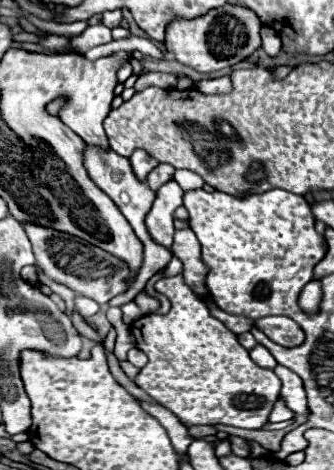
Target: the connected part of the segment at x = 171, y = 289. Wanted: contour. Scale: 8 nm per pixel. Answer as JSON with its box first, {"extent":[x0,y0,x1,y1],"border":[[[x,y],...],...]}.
{"extent":[131,274,281,428],"border":[[[181,274],[159,280],[159,282],[155,284],[155,290],[161,292],[161,294],[165,294],[165,296],[169,298],[171,308],[169,308],[167,314],[145,314],[145,316],[137,318],[137,320],[131,324],[131,332],[133,332],[133,336],[135,336],[135,340],[137,340],[137,348],[141,348],[141,350],[147,354],[147,358],[149,358],[147,366],[141,368],[139,376],[135,378],[135,384],[137,384],[139,388],[143,388],[151,398],[155,398],[161,406],[169,408],[169,410],[171,410],[183,424],[187,424],[187,426],[191,426],[191,424],[227,424],[227,426],[239,426],[239,428],[263,428],[265,424],[269,424],[269,414],[271,414],[271,410],[273,410],[273,406],[275,406],[275,402],[277,402],[277,398],[279,398],[279,392],[281,392],[281,390],[279,390],[279,378],[275,376],[275,372],[273,372],[273,370],[267,370],[267,368],[259,368],[259,366],[249,358],[249,352],[237,342],[237,336],[235,336],[221,320],[217,320],[215,316],[211,316],[207,304],[183,282],[183,276],[181,276]]]}

